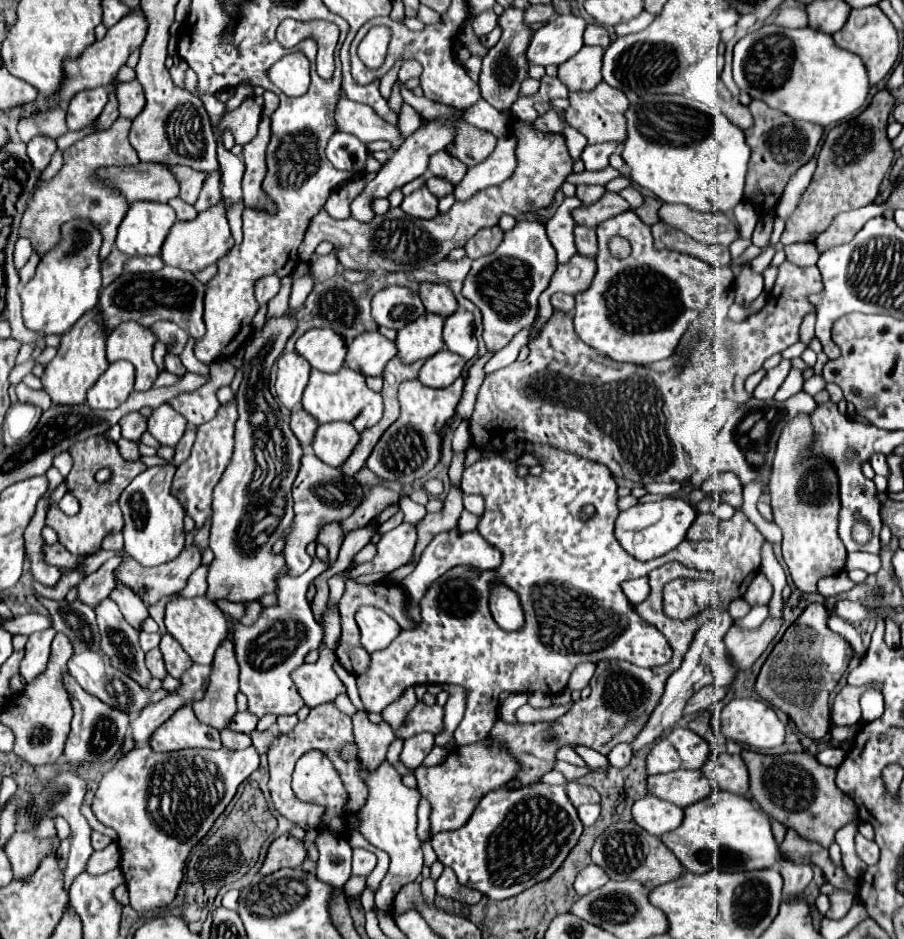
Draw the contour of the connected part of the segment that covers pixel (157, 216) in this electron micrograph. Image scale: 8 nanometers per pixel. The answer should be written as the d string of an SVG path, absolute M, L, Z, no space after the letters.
M137 201L119 225L117 249L127 255L159 255L173 223L175 211L171 205Z

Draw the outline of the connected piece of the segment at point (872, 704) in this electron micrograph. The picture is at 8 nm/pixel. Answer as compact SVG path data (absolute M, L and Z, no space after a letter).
M865 691L861 695L861 709L863 709L863 723L877 719L883 713L883 697L873 697L873 691Z

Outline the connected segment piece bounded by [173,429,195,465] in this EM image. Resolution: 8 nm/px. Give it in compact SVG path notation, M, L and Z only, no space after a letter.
M187 429L187 431L183 433L183 437L181 437L181 441L179 441L177 447L175 447L175 459L173 459L175 465L181 465L181 463L189 457L191 447L193 447L193 441L195 441L195 431Z

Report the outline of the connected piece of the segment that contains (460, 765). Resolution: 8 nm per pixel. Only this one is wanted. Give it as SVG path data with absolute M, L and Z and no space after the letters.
M487 741L453 749L441 765L417 767L413 771L419 783L417 789L431 803L431 833L461 829L469 821L475 805L479 803L479 797L483 797L487 791L499 789L503 783L513 781L517 771L519 765L507 753L507 749L489 747Z

